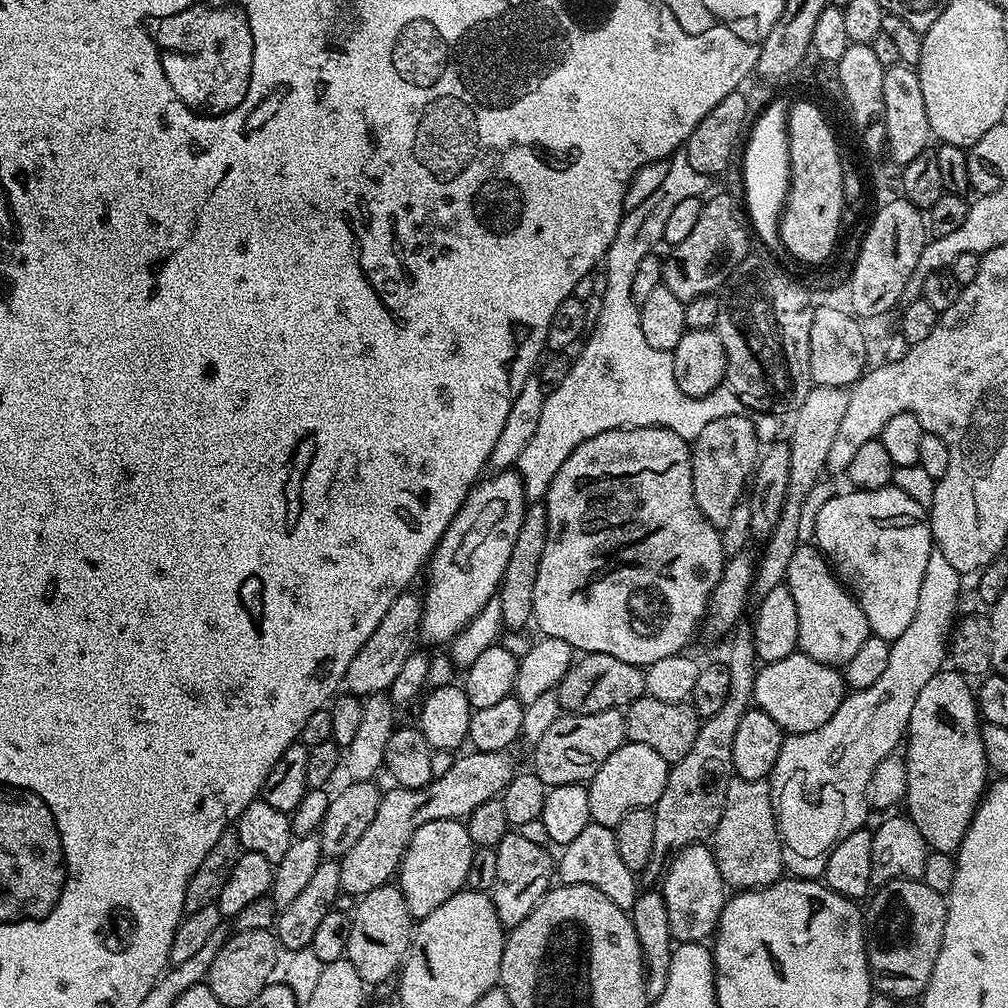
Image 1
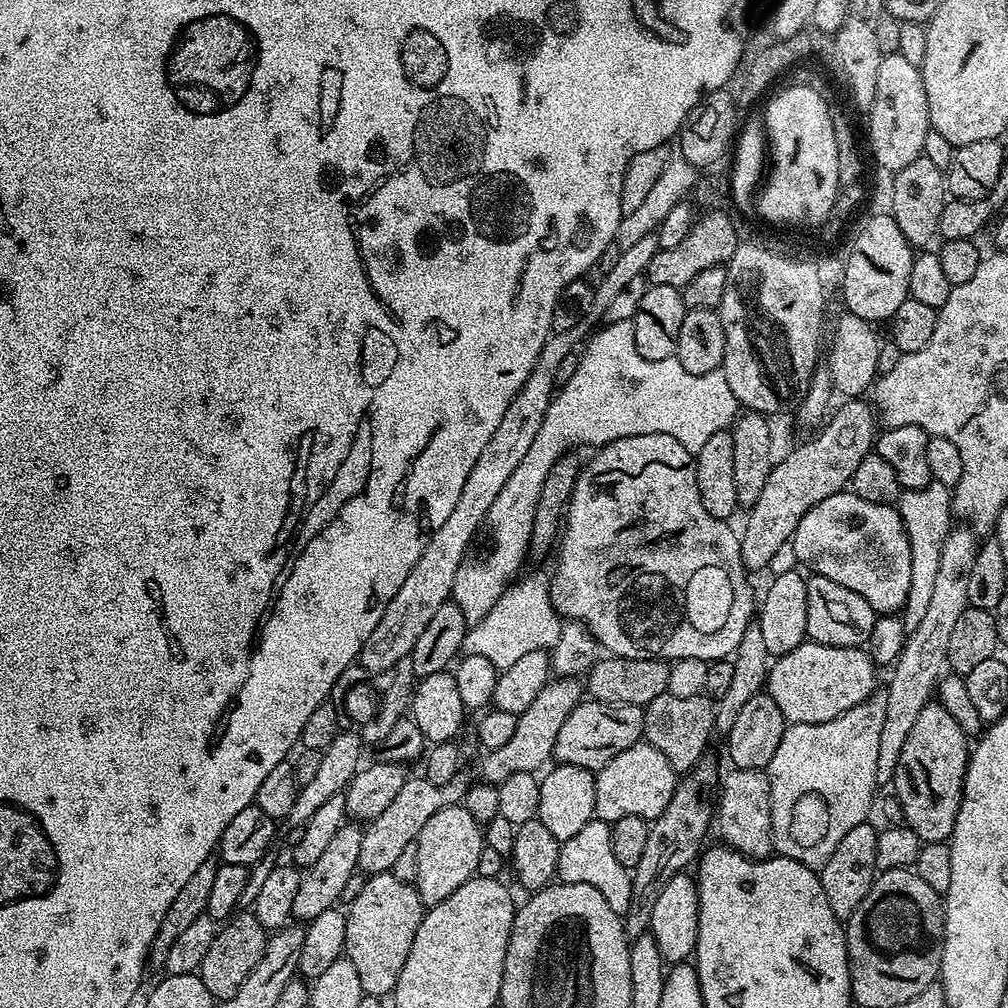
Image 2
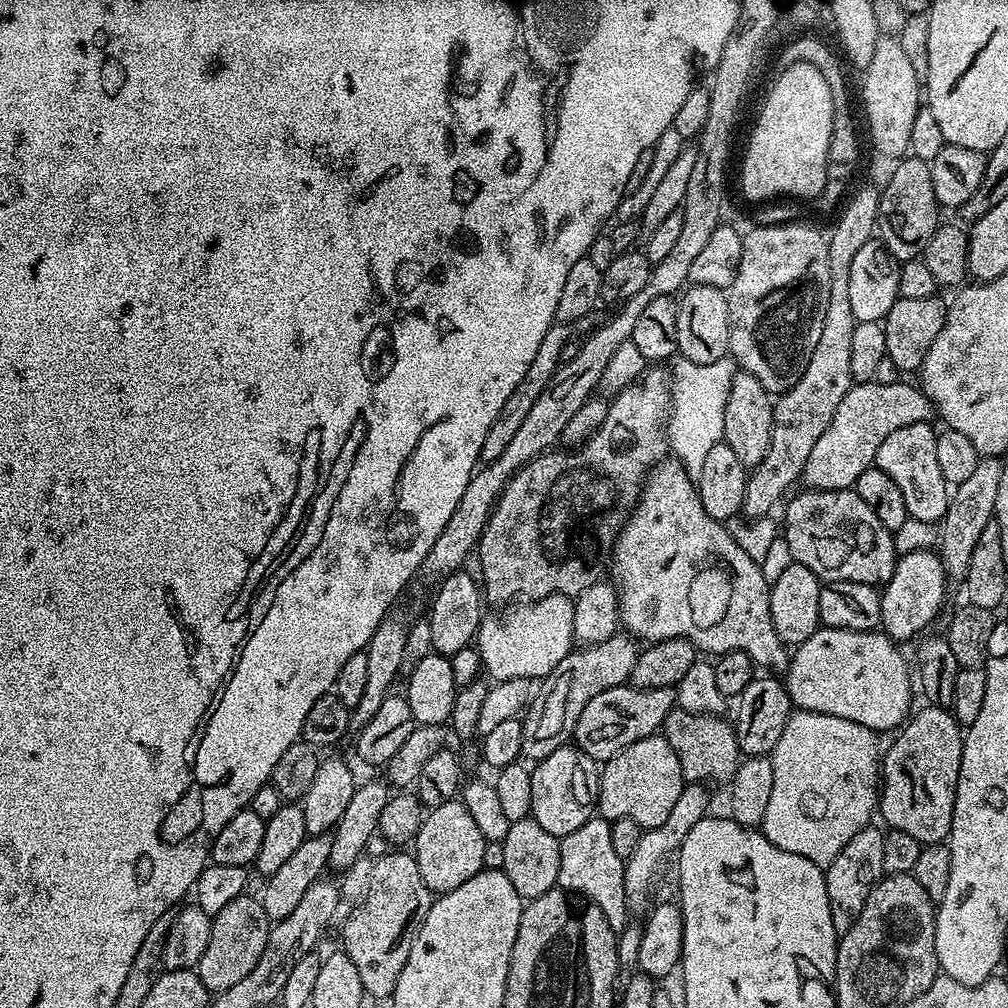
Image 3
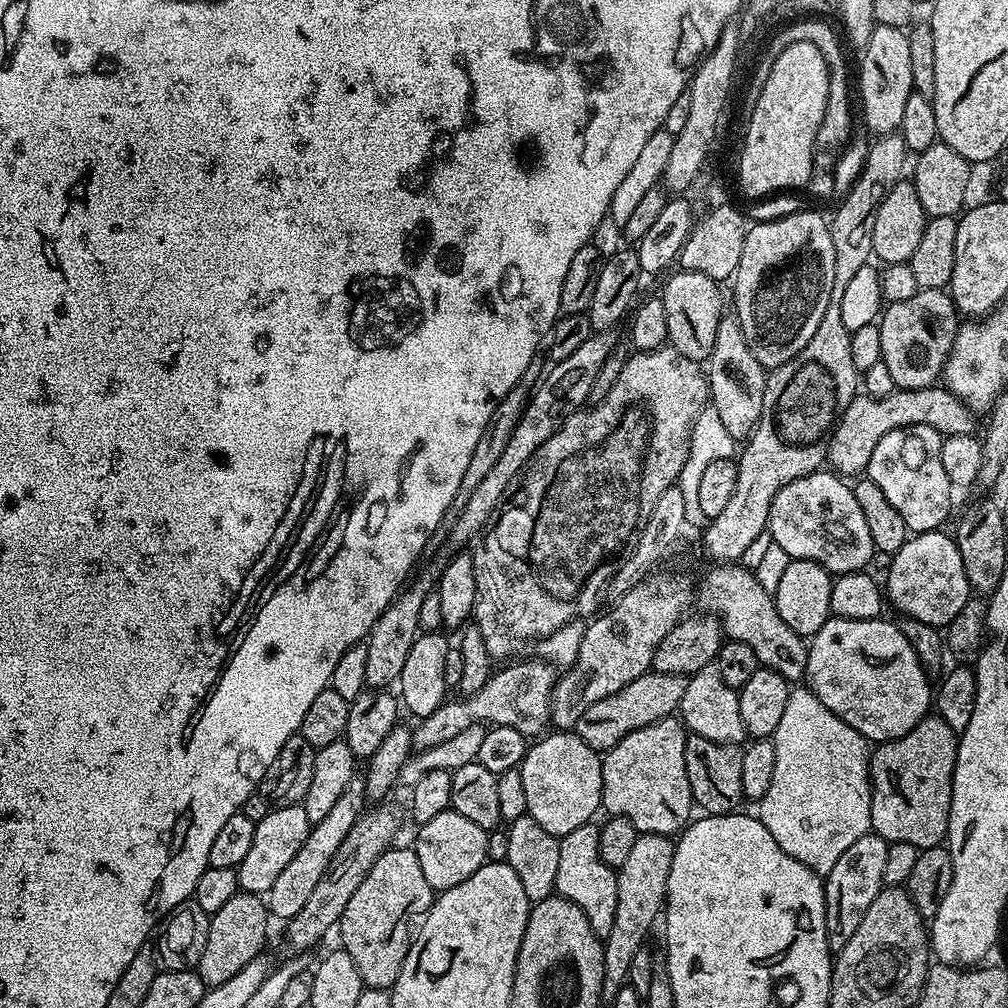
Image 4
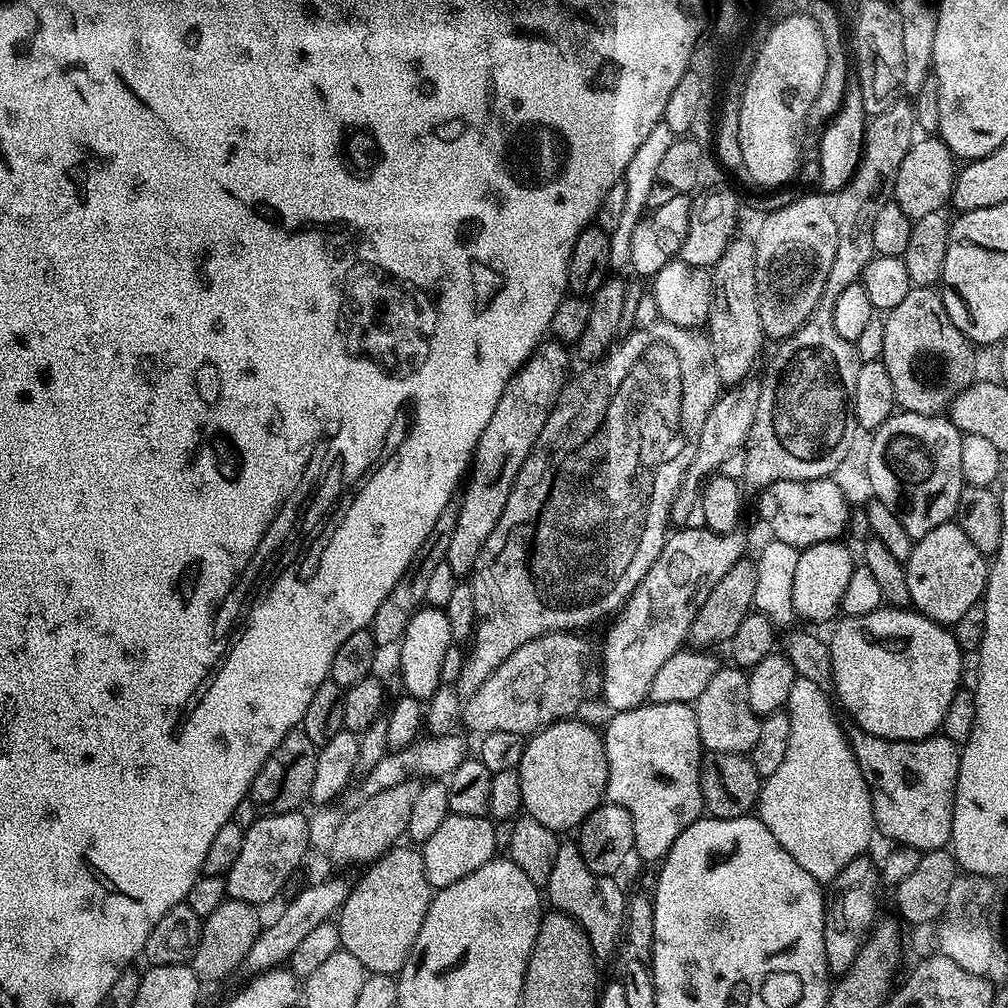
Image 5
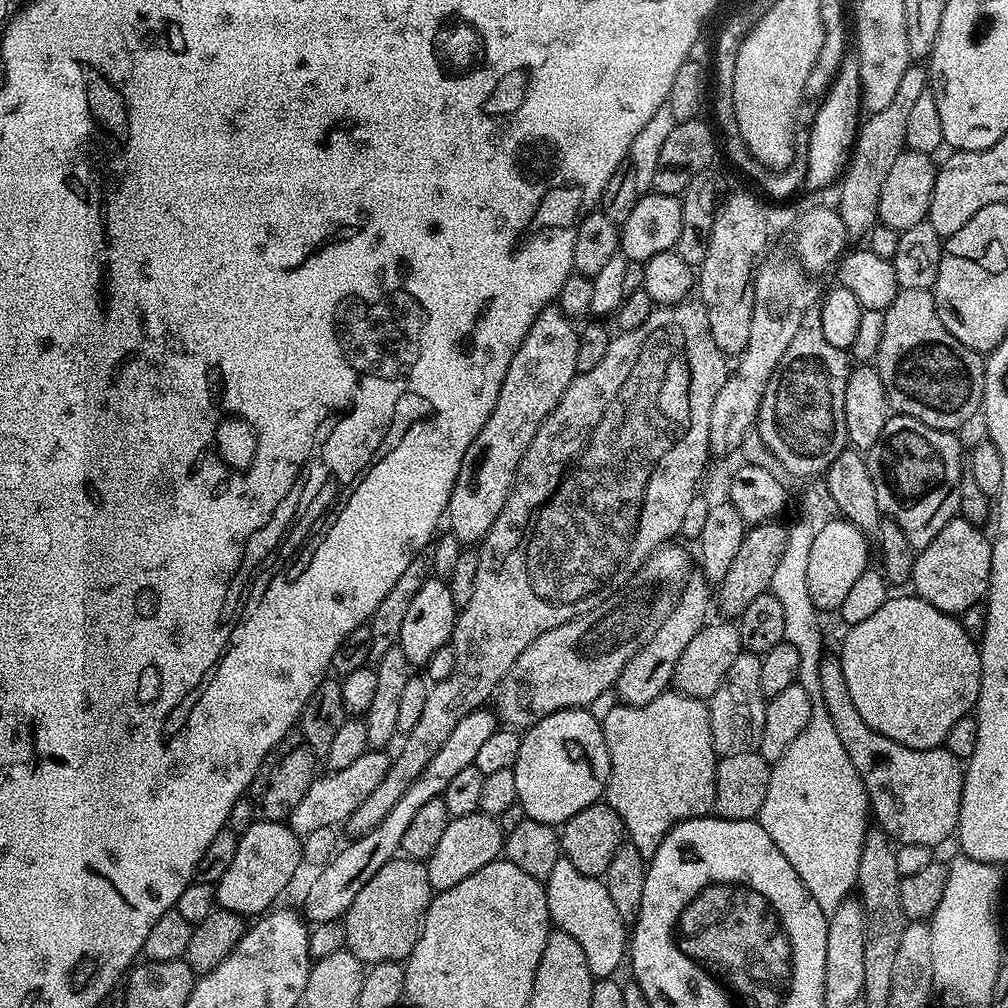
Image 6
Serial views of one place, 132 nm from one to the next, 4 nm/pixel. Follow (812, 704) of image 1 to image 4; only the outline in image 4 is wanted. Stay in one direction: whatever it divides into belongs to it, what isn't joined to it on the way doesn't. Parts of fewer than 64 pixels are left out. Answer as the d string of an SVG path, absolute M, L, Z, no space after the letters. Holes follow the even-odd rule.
M832 616L822 626L822 630L818 630L816 635L811 637L810 643L808 644L807 687L812 689L812 692L818 698L818 702L822 702L822 706L826 706L826 710L838 714L838 718L842 718L842 722L846 722L851 728L858 730L858 734L862 734L865 740L869 742L897 740L906 734L910 734L910 730L914 730L914 726L918 726L918 722L929 715L930 709L934 704L934 684L928 681L929 673L926 671L923 662L918 658L915 646L912 645L911 640L906 638L906 634L902 634L899 623L893 622L891 624L890 621L884 619L855 620L854 618Z

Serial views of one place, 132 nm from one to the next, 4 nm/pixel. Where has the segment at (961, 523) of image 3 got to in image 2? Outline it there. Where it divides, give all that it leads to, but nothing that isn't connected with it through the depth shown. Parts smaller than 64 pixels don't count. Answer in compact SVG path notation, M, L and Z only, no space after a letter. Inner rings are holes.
M966 526L953 527L946 542L943 543L942 557L938 566L937 580L929 609L918 626L911 629L905 637L904 646L891 669L888 688L885 687L886 713L882 722L881 741L878 742L878 761L875 782L877 787L888 787L895 781L897 766L900 764L902 747L925 706L931 703L936 685L947 667L947 648L951 633L960 615L970 605L968 603L967 583L970 569L974 564L978 540L975 533Z

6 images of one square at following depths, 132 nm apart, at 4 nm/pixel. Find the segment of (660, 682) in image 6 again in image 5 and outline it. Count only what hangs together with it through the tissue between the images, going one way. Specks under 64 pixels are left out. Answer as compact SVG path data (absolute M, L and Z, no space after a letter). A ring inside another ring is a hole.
M707 526L692 527L681 527L665 539L662 554L658 554L644 581L625 600L624 607L615 613L613 624L604 636L604 700L613 713L639 708L649 699L654 674L658 674L659 668L685 647L688 631L702 602L706 602L706 594L710 594L710 590L718 586L722 574L745 555L744 544L735 534L714 532Z

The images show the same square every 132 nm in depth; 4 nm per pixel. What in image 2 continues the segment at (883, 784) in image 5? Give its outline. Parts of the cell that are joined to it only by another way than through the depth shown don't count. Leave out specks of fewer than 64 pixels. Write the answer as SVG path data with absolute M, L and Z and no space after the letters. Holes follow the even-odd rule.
M939 702L927 704L906 737L894 781L896 796L904 807L903 823L918 834L921 842L939 844L951 837L964 793L969 755L970 740L962 726Z

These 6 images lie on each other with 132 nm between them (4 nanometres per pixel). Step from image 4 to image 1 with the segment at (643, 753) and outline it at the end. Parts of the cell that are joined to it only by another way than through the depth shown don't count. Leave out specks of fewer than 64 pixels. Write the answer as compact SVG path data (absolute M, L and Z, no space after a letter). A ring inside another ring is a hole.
M625 742L618 750L614 750L614 754L610 754L610 758L606 758L606 762L598 766L598 774L594 774L591 780L587 781L592 823L615 829L619 820L626 818L626 814L630 814L630 810L655 806L666 787L669 769L670 765L662 758L662 754L650 750L650 746Z

